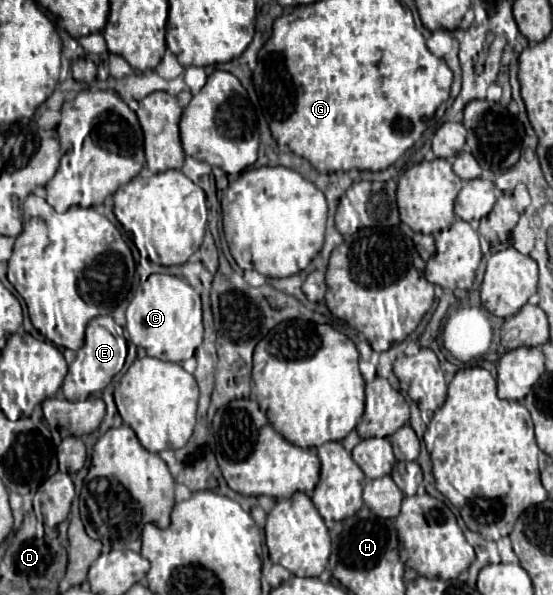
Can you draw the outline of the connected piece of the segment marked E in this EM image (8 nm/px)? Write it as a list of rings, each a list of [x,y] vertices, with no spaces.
[[[109,315],[94,318],[86,328],[84,346],[76,352],[76,360],[68,366],[68,374],[62,386],[64,396],[68,400],[76,400],[104,390],[110,380],[122,370],[127,353],[128,346],[123,328]]]

